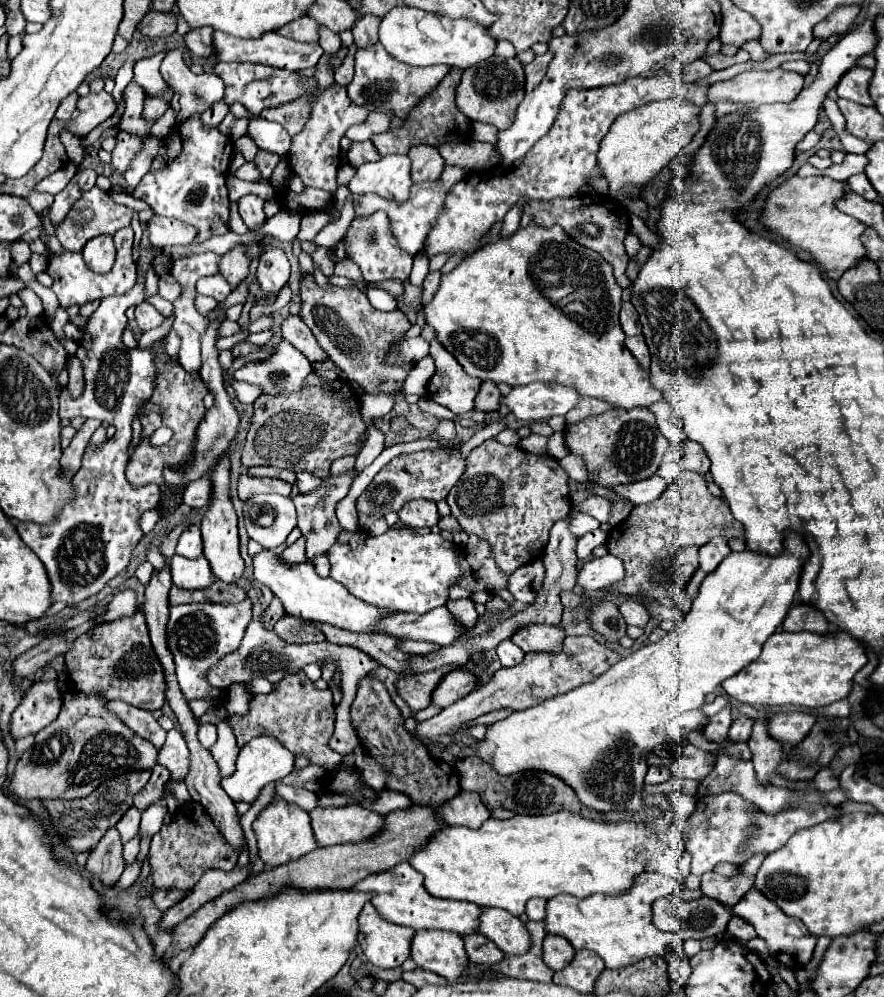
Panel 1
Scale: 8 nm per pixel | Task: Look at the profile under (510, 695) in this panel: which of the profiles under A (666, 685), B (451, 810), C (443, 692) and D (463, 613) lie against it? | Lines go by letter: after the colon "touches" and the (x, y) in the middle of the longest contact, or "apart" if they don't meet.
A: touches (571, 688)
B: apart
C: touches (459, 698)
D: apart

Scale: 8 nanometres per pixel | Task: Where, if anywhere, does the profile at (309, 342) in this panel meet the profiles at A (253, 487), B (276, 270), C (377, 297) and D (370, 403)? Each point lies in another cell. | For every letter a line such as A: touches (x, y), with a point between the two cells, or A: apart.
A: apart
B: apart
C: apart
D: apart

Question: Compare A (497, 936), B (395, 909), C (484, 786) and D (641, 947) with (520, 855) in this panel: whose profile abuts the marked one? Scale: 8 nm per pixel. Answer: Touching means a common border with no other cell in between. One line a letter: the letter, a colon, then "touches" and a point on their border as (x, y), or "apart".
A: touches (501, 909)
B: touches (438, 897)
C: touches (561, 810)
D: touches (596, 893)

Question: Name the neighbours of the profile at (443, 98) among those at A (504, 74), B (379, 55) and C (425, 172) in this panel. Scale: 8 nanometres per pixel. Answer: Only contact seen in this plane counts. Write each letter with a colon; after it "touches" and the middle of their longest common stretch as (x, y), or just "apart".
A: touches (455, 99)
B: touches (428, 94)
C: touches (421, 144)

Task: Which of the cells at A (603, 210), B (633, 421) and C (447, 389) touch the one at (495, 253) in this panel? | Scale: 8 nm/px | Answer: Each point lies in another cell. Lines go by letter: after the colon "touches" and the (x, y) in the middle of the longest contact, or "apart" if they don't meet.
A: touches (579, 245)
B: touches (629, 409)
C: touches (457, 360)

